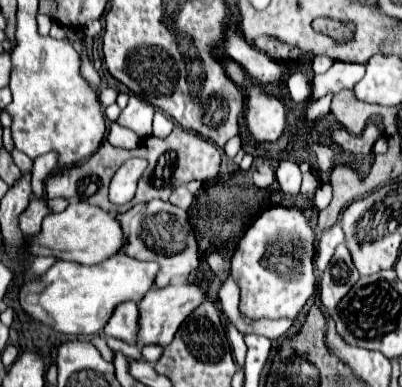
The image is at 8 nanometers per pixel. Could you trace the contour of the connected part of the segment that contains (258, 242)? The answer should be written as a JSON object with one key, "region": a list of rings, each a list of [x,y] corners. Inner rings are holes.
{"region":[[[271,206],[266,209],[252,227],[240,239],[234,255],[230,273],[240,285],[240,311],[250,319],[282,319],[288,317],[296,321],[296,315],[304,311],[308,301],[316,295],[316,271],[314,271],[314,253],[316,253],[316,235],[310,225],[310,219],[304,215],[302,207]]]}

